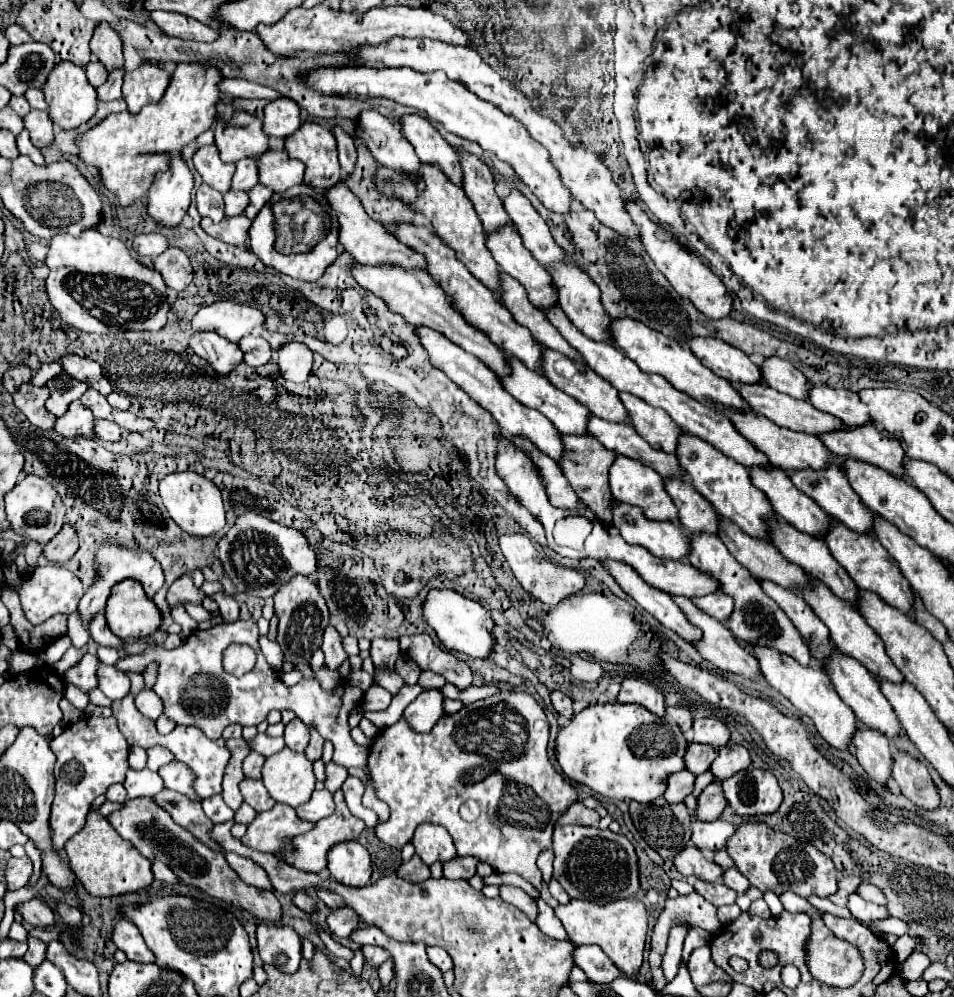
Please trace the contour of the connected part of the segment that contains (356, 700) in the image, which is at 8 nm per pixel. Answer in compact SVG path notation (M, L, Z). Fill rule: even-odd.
M254 620L248 622L230 622L220 624L210 630L196 630L190 634L182 646L174 650L166 650L164 646L146 648L142 654L128 656L124 660L118 660L114 666L124 672L138 672L144 674L148 664L158 664L158 676L152 686L152 690L158 694L158 698L164 702L164 714L176 724L196 726L200 728L210 740L216 740L222 736L222 730L228 724L240 724L240 726L258 726L266 720L270 710L292 710L296 716L306 724L320 732L324 740L330 740L334 744L334 762L352 768L352 766L366 766L368 760L368 746L360 746L350 736L348 726L348 714L362 702L364 690L352 686L348 680L340 680L338 686L330 692L320 688L320 682L316 678L312 680L300 680L294 686L286 686L278 672L272 670L272 666L266 662L260 646L258 646L258 626ZM230 644L248 644L254 648L258 660L256 666L246 672L242 678L234 678L222 668L222 652Z

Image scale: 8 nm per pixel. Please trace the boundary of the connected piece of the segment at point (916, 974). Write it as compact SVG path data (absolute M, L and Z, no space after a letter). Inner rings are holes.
M914 951L903 963L902 978L908 981L920 979L923 972L931 964L927 955Z

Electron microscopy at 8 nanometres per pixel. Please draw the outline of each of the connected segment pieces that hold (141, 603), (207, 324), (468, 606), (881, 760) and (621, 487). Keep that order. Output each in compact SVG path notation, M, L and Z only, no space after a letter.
M124 580L124 584L112 588L106 620L116 636L128 640L152 636L162 624L162 614L136 580Z
M226 300L200 308L192 318L192 330L212 330L230 342L238 342L256 326L262 326L264 320L266 318L258 308Z
M430 590L428 600L424 602L424 618L436 630L438 638L448 650L462 652L470 658L488 658L494 648L494 620L490 612L476 600L470 600L454 590Z
M858 724L858 730L852 736L854 754L860 766L880 784L886 784L892 768L892 754L890 754L890 740L872 730L864 724Z
M616 456L616 462L610 466L610 490L616 500L632 504L632 506L640 506L644 516L648 516L650 520L676 520L678 518L672 498L666 496L664 492L662 476L628 456Z

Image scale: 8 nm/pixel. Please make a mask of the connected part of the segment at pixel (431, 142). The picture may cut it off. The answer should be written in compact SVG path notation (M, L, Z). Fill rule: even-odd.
M406 114L400 118L400 130L404 138L414 146L420 162L436 164L444 170L444 174L458 186L462 180L460 160L456 150L440 136L440 132L420 114Z

